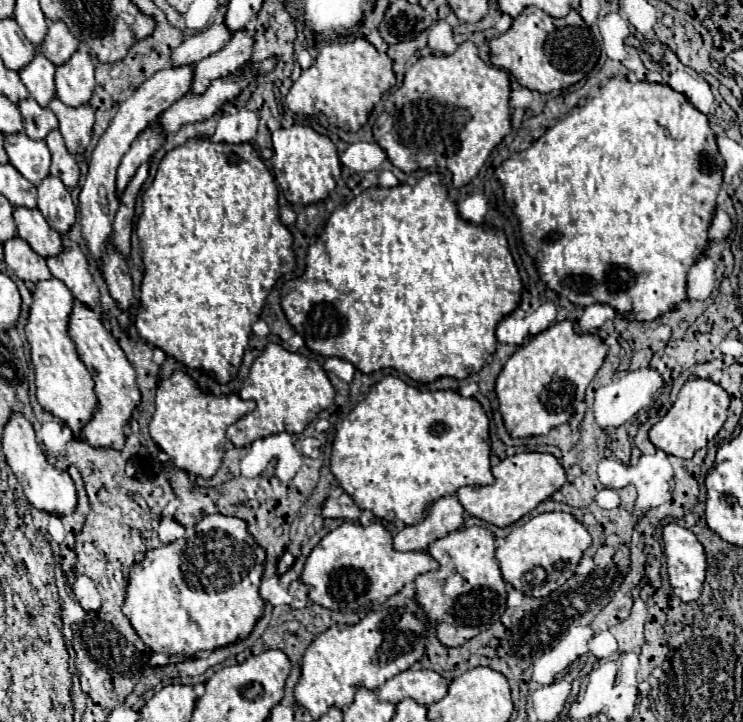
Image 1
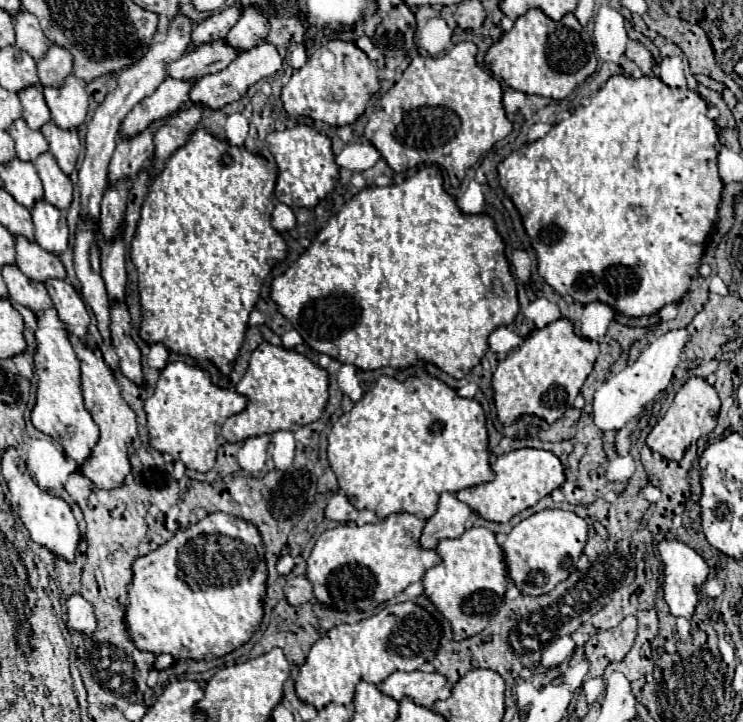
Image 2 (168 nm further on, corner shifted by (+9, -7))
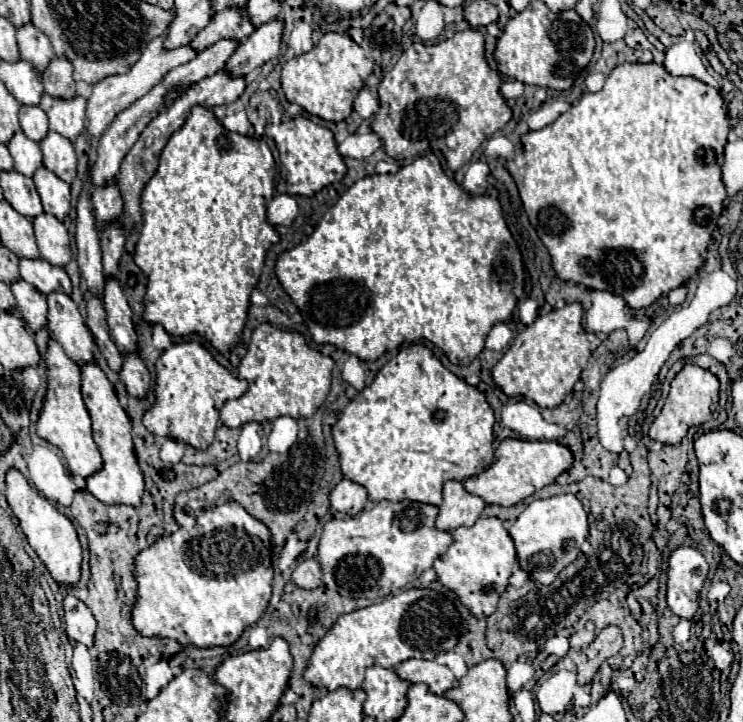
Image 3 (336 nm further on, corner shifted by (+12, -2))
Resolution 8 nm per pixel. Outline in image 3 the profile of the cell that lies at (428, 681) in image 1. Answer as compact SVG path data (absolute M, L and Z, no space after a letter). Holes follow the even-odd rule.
M406 660L396 668L398 676L416 684L424 682L430 686L432 694L444 694L446 690L458 686L458 680L450 672L448 666L438 664L434 660Z

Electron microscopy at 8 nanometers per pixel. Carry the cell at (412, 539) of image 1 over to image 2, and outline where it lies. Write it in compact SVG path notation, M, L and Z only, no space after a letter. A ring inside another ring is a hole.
M443 493L439 499L437 513L427 519L423 527L419 545L423 549L435 549L441 539L459 537L465 531L463 523L469 519L471 513L473 511L465 503L461 503L453 493Z

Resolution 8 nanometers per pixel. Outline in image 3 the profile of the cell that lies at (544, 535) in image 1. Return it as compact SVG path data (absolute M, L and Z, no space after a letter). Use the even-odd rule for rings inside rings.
M574 494L534 500L514 520L508 532L516 544L520 566L530 574L530 578L542 584L552 584L554 578L582 552L580 546L588 536L588 512Z

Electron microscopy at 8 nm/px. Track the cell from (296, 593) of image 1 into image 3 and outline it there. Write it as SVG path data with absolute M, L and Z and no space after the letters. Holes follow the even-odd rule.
M308 558L302 564L296 566L296 570L292 572L292 582L304 590L312 590L318 588L322 584L322 568L320 562L316 558Z

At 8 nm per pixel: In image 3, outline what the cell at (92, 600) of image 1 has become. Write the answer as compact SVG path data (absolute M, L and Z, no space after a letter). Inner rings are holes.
M68 594L64 598L64 624L66 624L68 638L72 638L88 648L94 644L96 620L94 620L92 612L88 610L88 606L84 602L80 602L78 598L74 598L72 594Z

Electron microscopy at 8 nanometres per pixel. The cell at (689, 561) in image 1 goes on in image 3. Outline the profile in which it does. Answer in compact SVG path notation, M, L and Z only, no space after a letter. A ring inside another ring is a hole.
M676 548L668 560L668 608L686 620L698 610L698 594L708 578L708 562L694 548Z

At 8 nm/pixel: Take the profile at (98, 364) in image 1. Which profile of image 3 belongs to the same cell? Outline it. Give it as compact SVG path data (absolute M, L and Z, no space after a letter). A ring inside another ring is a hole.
M94 362L82 366L82 396L84 396L86 408L92 416L94 442L104 458L104 468L86 480L86 490L108 506L116 506L116 504L140 506L140 498L144 492L144 478L142 478L142 470L140 470L136 454L134 454L132 424L130 424L128 414L124 412L124 408L118 402L114 386L106 378L106 374L98 368L98 364L94 364Z

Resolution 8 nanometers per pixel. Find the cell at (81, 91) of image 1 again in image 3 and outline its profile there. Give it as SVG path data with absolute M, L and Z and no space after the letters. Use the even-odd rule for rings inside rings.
M44 94L40 108L46 112L52 132L58 132L70 142L74 142L76 136L82 134L86 118L86 100L82 96L76 96L72 100L60 100Z

